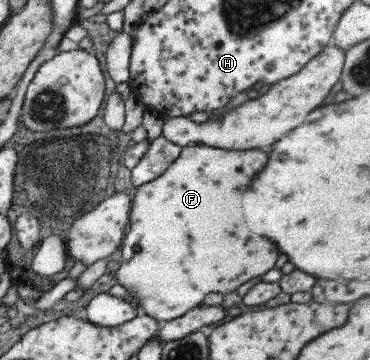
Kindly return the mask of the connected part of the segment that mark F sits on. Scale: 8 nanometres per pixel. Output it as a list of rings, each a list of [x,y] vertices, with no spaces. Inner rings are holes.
[[[189,144],[182,147],[181,155],[161,177],[137,188],[130,207],[129,231],[121,245],[122,261],[116,278],[137,297],[149,317],[160,323],[177,319],[201,305],[207,294],[224,295],[235,291],[249,279],[261,277],[275,267],[279,259],[277,244],[268,237],[253,233],[243,207],[243,201],[255,201],[255,193],[259,191],[255,191],[253,183],[265,175],[265,163],[267,152],[262,149],[226,150],[205,144]]]

